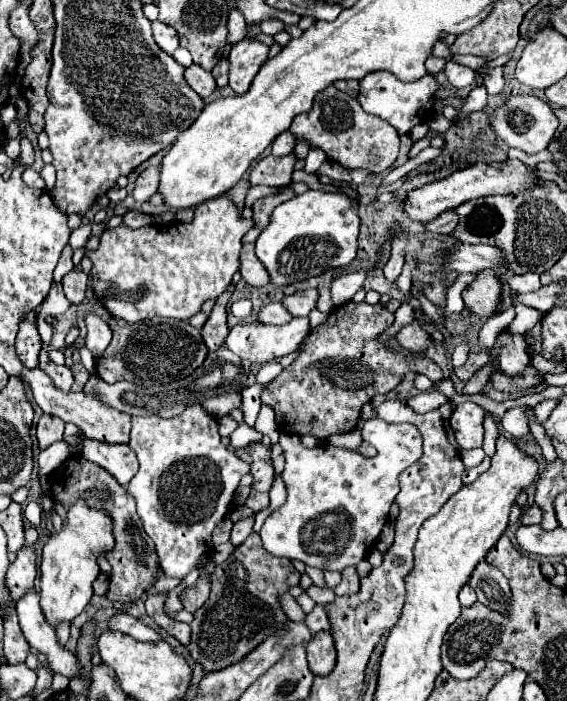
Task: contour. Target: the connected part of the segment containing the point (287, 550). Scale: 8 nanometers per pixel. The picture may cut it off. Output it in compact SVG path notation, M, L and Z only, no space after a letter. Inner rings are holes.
M377 417L364 422L361 433L377 448L375 458L363 458L357 450L331 444L305 448L297 434L281 434L287 502L259 530L263 548L269 554L301 560L319 570L341 572L361 562L363 554L377 542L399 492L397 476L421 458L421 434L413 424L389 424Z

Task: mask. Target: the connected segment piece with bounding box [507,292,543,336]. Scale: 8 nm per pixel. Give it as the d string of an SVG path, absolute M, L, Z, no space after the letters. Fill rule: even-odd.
M517 292L511 294L511 300L513 300L513 308L515 308L517 316L515 316L515 320L511 322L511 326L507 328L507 334L509 334L509 336L515 336L515 334L521 334L521 336L523 336L525 332L529 332L529 330L543 318L543 312L537 310L537 308L527 306L527 304L523 304L523 302L517 302Z

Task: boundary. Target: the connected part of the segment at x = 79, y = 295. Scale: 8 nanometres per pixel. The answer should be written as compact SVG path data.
M71 270L69 274L63 276L63 290L65 290L65 296L69 302L73 304L79 304L85 296L85 290L87 290L87 284L89 284L89 276L81 270Z

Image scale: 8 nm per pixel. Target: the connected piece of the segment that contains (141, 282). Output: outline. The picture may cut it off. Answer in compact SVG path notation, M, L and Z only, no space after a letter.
M219 196L199 204L189 224L185 222L177 222L177 226L157 224L157 226L143 226L137 230L121 224L115 230L105 230L101 234L99 248L87 252L89 260L93 262L93 270L90 272L91 288L97 300L107 308L111 316L123 318L129 324L153 316L163 316L173 320L191 318L201 310L203 302L215 300L229 288L233 274L239 270L241 238L251 228L253 220L241 218L235 204L227 196Z

